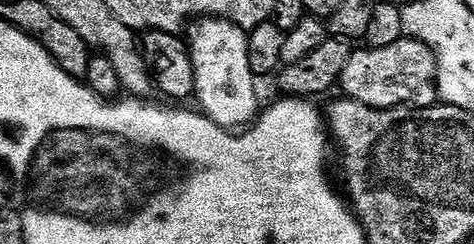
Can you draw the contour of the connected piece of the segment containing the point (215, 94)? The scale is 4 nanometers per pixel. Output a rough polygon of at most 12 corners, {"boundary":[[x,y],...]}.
{"boundary":[[203,19],[189,37],[198,108],[222,129],[260,112],[248,34]]}

